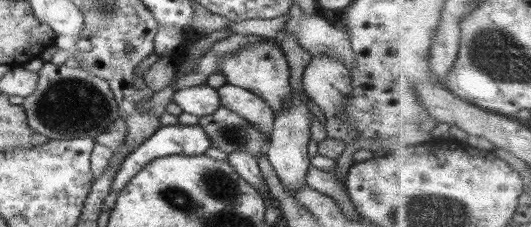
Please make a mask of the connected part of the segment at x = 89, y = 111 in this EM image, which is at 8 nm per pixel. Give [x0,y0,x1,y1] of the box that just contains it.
[22,62,117,140]

